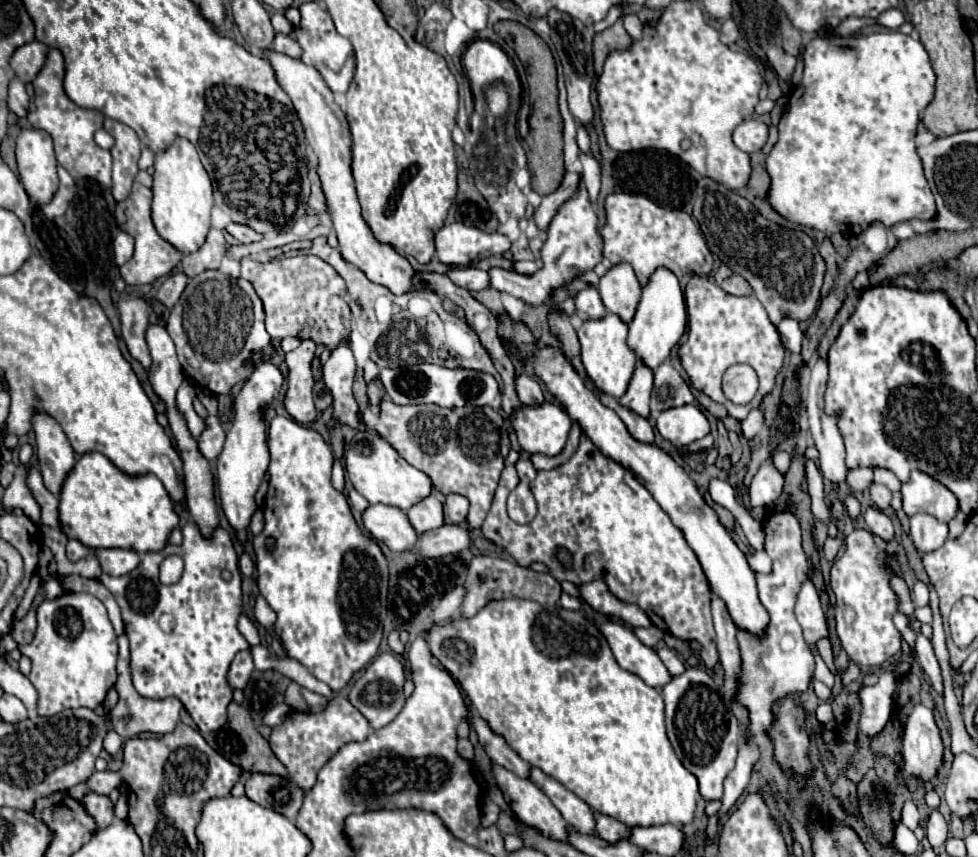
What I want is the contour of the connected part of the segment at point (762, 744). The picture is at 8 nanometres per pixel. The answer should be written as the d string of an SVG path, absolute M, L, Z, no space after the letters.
M782 512L776 516L770 516L764 522L764 532L766 532L766 552L772 558L772 572L770 574L756 574L758 580L758 592L764 608L770 614L770 626L768 632L762 640L752 638L752 634L738 630L738 642L740 642L740 652L742 652L742 662L744 662L744 686L740 688L740 702L748 706L750 712L750 728L748 734L752 734L752 742L742 736L742 744L738 750L738 760L734 770L728 774L724 780L724 796L722 796L722 808L718 814L714 814L708 820L706 826L706 836L708 840L714 840L718 836L718 822L728 810L738 802L738 798L744 794L748 782L750 782L750 772L754 762L760 758L762 750L770 746L768 738L768 726L772 724L772 702L786 696L786 694L800 694L808 690L814 674L814 656L810 648L804 642L802 628L796 620L794 607L800 586L808 578L808 560L802 550L802 530L800 522L794 514Z

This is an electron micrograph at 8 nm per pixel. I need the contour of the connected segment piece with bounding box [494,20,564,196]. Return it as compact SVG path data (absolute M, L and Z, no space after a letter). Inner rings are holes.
M500 20L494 24L494 30L506 40L506 44L510 42L510 46L516 50L518 58L522 60L522 64L526 66L526 70L530 74L528 84L530 84L530 100L534 100L534 114L530 116L530 136L524 142L524 148L528 152L528 168L532 172L532 188L538 194L546 196L546 194L552 194L564 178L564 154L562 154L564 144L562 144L562 116L558 110L556 62L552 58L550 48L546 46L546 42L536 32L526 28L524 24Z

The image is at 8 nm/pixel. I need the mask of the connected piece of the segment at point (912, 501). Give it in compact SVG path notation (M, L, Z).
M914 470L910 480L902 484L902 510L906 516L930 514L938 522L950 522L958 512L958 498L938 480Z

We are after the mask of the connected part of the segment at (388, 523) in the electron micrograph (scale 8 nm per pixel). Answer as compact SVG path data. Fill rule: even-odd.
M370 506L362 514L362 522L374 540L386 544L394 552L412 550L420 538L420 534L410 524L406 512L394 506Z

